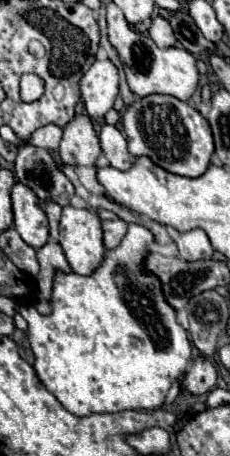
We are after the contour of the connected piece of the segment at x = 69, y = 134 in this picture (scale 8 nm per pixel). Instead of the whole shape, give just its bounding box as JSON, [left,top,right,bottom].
[60,115,102,165]

